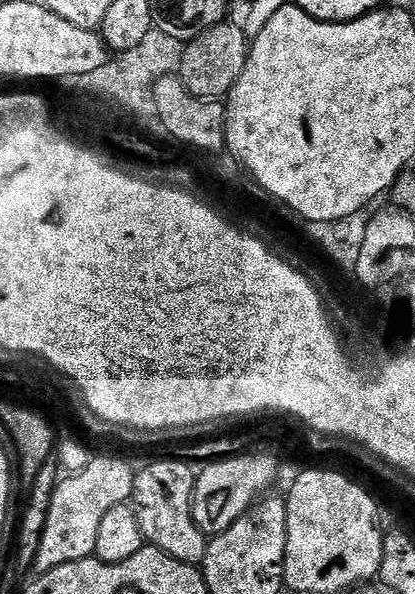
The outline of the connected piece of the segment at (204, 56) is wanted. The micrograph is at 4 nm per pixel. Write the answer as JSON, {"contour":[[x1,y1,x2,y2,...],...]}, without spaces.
{"contour":[[221,22,208,28,202,35,194,37,183,45,178,63,180,80,190,90,190,94,200,96,204,100,220,100,227,97,234,86,238,74,246,66,248,57,249,37,239,23]]}

